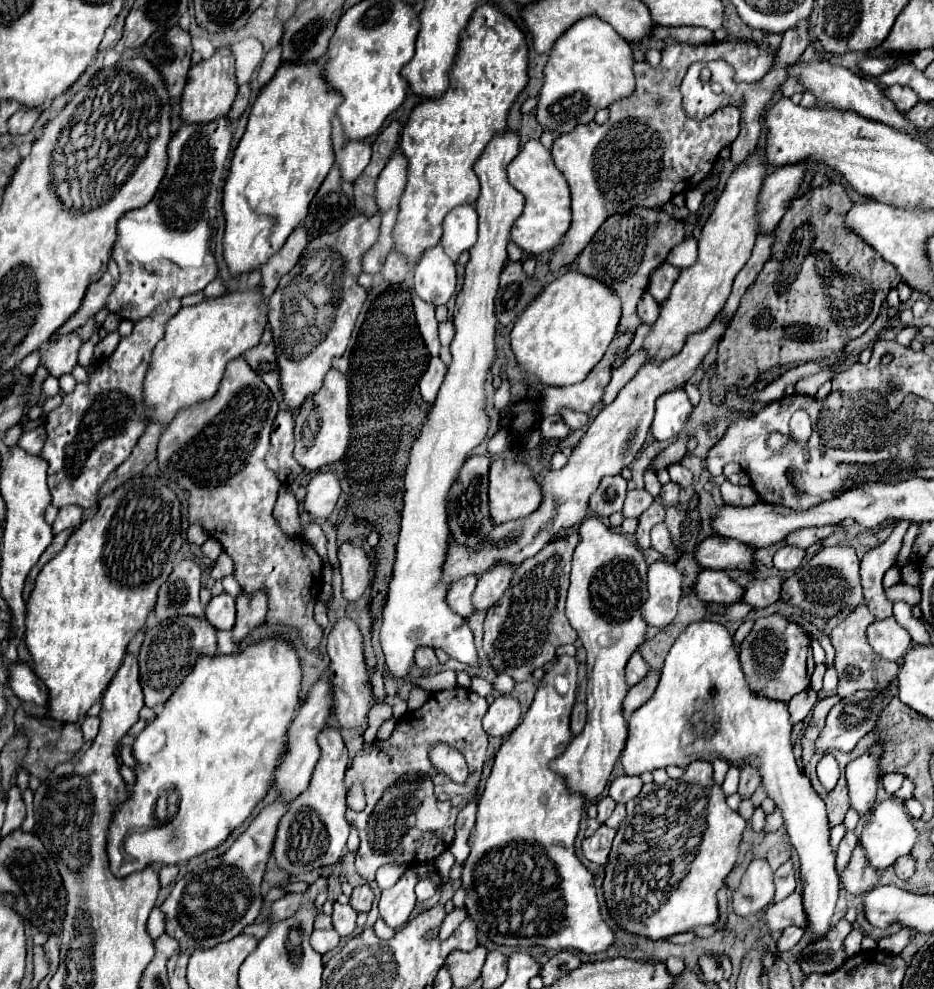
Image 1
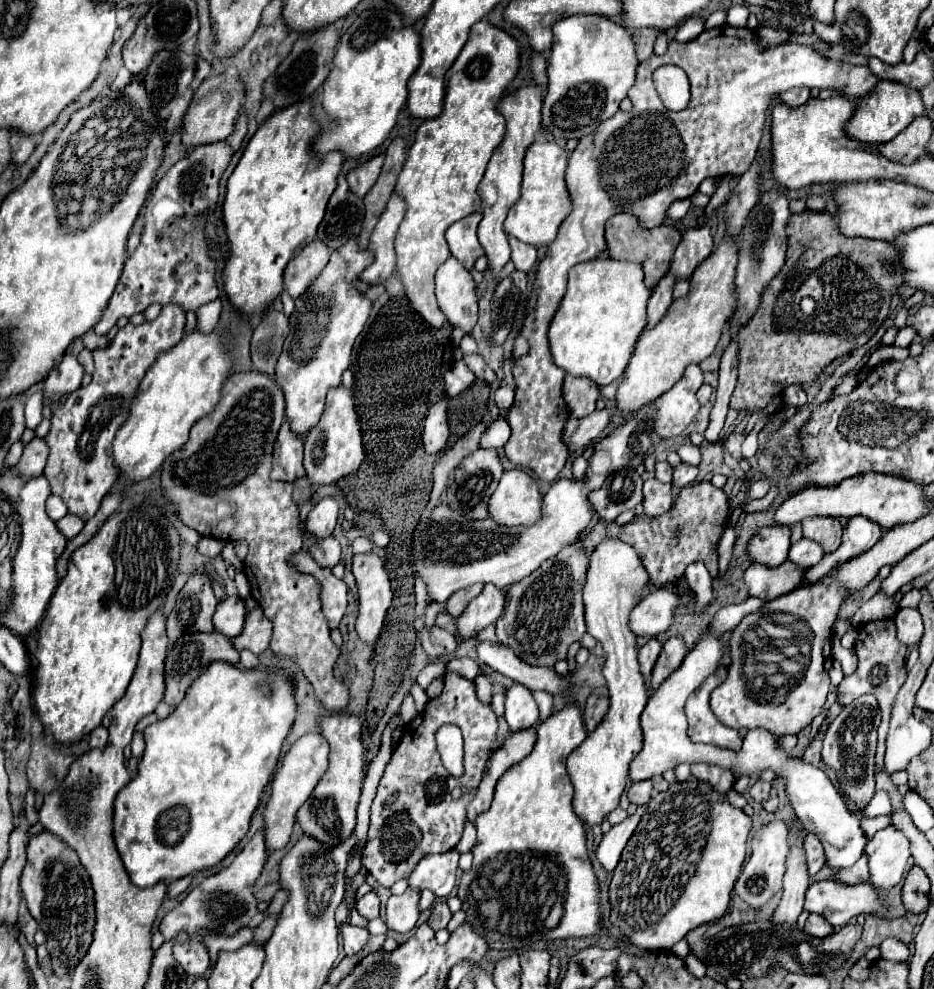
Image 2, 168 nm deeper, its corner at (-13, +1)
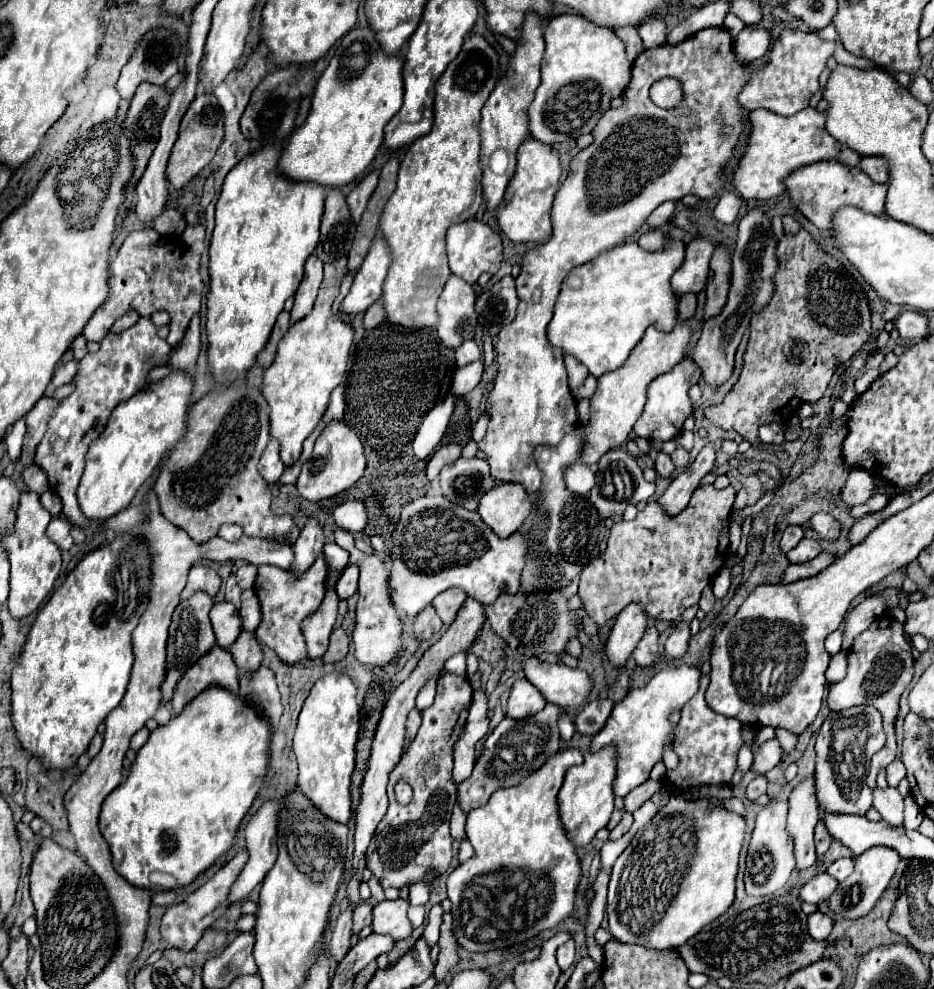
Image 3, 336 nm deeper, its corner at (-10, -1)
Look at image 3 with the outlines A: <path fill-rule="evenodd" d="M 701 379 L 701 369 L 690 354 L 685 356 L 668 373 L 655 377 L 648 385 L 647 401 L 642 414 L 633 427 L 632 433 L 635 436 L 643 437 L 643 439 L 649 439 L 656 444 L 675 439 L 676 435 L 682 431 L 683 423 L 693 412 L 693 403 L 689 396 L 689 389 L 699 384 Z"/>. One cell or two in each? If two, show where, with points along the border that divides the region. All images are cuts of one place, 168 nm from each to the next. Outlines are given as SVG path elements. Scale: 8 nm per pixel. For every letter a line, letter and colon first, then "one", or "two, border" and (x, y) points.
A: one

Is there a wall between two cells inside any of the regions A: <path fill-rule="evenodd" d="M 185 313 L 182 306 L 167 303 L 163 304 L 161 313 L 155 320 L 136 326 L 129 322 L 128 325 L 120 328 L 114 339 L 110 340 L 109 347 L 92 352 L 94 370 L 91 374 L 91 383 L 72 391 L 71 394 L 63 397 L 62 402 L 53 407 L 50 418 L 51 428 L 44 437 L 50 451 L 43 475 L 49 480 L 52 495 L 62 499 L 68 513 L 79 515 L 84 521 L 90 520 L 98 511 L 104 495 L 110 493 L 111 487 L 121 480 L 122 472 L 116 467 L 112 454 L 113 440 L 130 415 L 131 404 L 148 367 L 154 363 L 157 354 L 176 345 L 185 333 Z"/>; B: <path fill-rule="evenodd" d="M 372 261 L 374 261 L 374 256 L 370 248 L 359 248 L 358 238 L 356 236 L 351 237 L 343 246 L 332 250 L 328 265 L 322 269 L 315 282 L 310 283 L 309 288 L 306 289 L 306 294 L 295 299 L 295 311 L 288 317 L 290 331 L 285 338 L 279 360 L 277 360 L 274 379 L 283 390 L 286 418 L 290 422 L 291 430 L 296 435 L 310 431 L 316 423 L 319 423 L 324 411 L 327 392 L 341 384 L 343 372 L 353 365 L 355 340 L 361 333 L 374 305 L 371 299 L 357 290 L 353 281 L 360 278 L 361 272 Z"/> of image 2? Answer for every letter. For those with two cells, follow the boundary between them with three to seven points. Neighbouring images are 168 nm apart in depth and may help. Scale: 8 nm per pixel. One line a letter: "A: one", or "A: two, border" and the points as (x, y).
A: one
B: one

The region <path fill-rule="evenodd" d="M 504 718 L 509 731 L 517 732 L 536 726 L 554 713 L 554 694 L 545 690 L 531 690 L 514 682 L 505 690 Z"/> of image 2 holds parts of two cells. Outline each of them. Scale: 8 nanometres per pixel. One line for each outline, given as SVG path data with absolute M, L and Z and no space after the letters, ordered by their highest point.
M514 682L512 687L504 692L504 718L510 732L522 731L540 722L540 710L531 690Z
M535 690L532 692L533 699L537 702L540 710L540 722L550 717L554 713L552 708L554 694L551 694L545 690Z

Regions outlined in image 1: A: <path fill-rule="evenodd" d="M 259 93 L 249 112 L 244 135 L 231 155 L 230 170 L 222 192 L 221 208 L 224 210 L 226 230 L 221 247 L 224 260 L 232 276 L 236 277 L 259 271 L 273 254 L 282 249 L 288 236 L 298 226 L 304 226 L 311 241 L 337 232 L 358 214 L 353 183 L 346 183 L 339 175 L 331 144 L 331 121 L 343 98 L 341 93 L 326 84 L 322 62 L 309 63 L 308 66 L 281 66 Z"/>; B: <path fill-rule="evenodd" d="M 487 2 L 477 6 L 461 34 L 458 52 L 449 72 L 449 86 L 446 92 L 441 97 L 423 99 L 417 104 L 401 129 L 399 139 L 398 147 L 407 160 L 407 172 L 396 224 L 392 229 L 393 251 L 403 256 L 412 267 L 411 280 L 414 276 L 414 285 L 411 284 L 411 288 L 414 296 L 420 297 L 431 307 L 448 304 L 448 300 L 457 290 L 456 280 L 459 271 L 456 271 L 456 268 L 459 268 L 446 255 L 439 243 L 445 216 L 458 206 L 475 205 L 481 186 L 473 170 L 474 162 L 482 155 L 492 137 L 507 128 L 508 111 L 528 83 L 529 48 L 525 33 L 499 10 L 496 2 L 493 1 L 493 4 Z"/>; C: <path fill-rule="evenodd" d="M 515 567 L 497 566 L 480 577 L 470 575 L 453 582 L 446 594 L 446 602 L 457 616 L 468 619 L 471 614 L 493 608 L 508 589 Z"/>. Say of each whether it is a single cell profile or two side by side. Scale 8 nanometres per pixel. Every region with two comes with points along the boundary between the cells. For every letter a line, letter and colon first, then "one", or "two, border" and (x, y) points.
A: two, border (334, 166), (325, 175), (309, 202), (303, 224)
B: two, border (438, 243), (430, 247), (412, 268)
C: two, border (478, 577), (470, 598), (473, 612)

